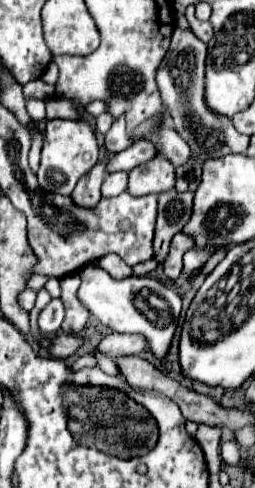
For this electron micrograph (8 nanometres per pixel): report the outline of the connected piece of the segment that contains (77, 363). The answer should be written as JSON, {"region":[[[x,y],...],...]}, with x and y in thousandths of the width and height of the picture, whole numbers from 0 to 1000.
{"region":[[[329,725],[329,730],[314,730],[306,738],[290,738],[278,756],[290,758],[290,762],[306,762],[306,758],[322,758],[322,754],[369,754],[369,750],[384,750],[369,725]]]}

